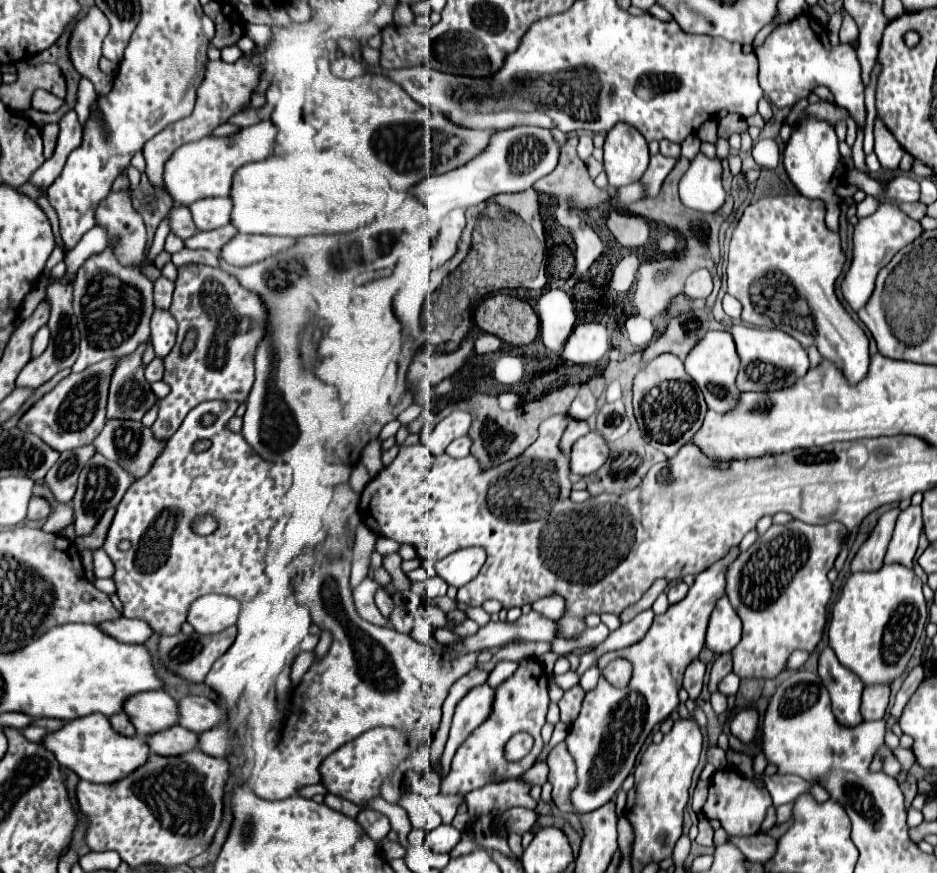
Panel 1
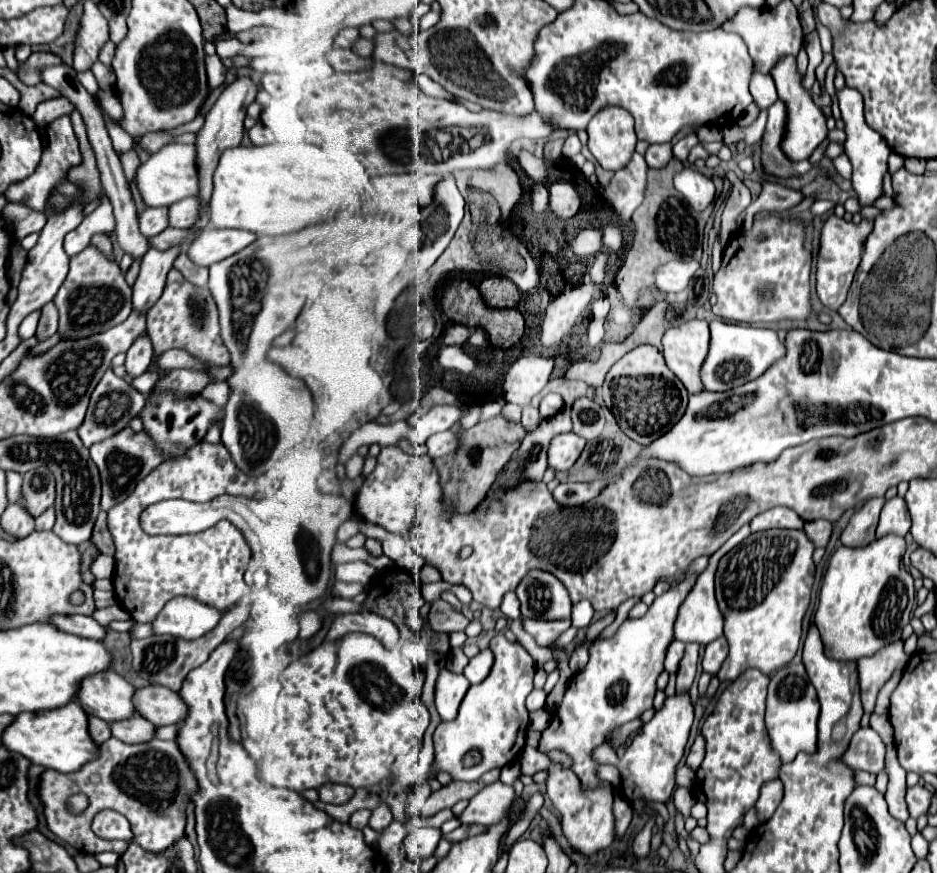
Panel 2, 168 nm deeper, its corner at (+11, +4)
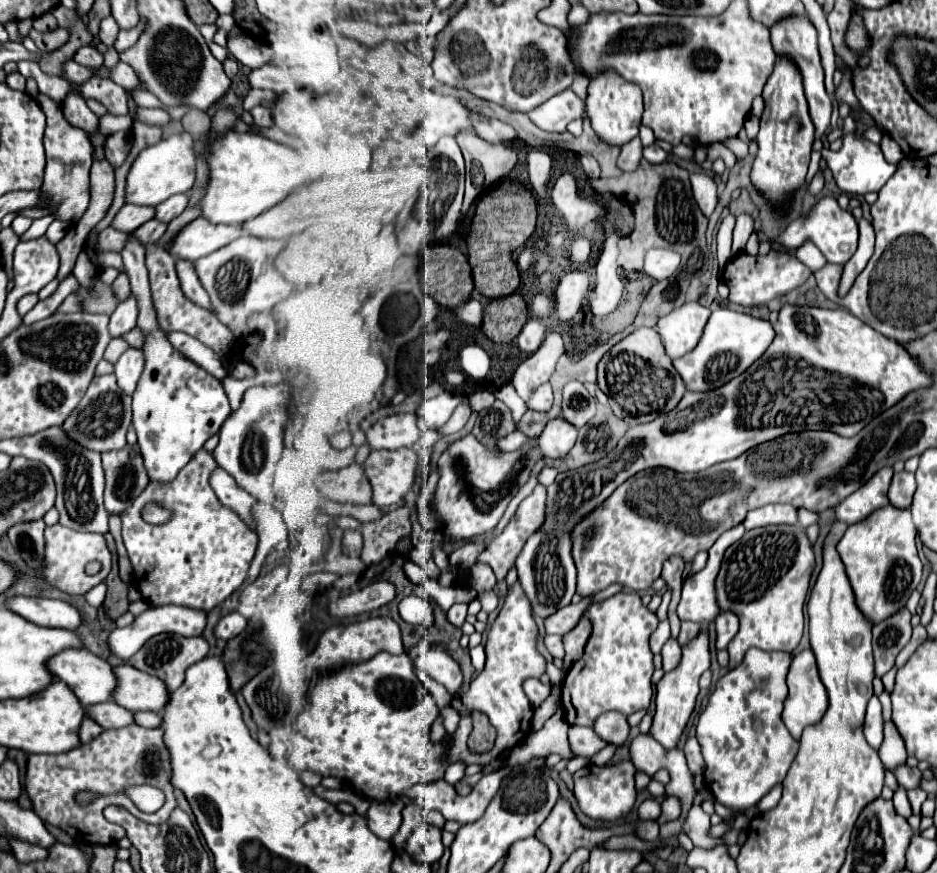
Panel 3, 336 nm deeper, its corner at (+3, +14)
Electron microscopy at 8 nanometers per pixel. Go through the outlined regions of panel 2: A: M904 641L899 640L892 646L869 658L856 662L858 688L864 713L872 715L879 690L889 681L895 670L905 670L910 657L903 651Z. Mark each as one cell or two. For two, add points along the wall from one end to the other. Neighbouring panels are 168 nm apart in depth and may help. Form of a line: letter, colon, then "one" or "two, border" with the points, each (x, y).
A: one

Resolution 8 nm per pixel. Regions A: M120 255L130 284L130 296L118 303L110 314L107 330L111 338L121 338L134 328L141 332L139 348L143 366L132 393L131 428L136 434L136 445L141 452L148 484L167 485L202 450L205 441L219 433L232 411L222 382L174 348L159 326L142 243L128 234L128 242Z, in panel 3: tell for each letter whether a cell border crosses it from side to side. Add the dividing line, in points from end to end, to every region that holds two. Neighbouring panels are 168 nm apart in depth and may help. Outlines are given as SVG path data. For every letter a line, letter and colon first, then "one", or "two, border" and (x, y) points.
A: two, border (130, 296), (133, 297), (137, 309), (136, 327)

